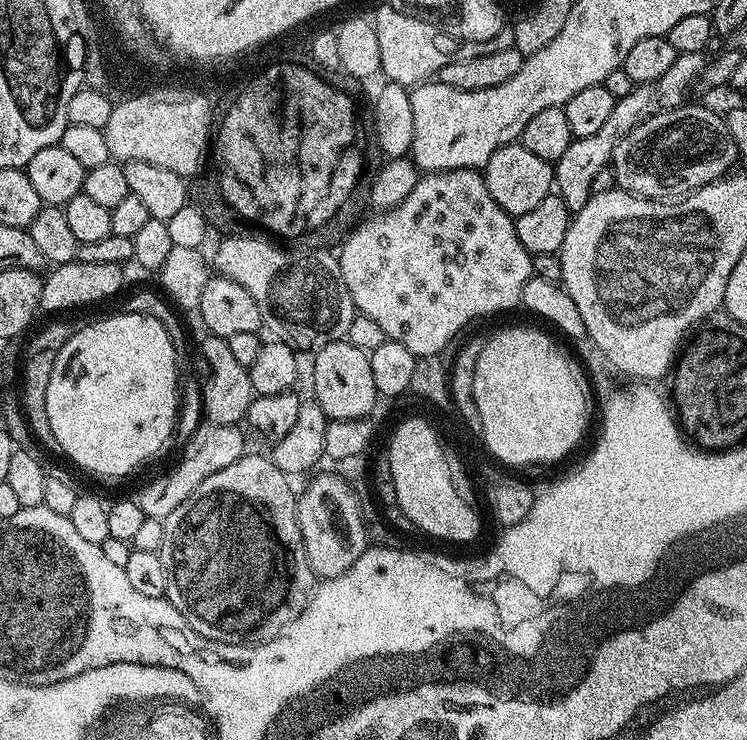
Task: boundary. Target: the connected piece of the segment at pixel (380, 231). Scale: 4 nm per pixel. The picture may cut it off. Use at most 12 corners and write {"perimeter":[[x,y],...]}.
{"perimeter":[[475,168],[430,172],[338,259],[416,357],[521,307],[532,253]]}

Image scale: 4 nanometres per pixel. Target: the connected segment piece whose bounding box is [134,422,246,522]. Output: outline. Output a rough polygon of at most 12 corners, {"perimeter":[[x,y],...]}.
{"perimeter":[[204,422],[188,453],[134,493],[149,521],[246,455],[240,424]]}

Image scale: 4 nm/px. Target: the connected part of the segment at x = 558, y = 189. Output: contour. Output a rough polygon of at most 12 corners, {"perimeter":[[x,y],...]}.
{"perimeter":[[679,53],[654,82],[637,84],[595,134],[554,161],[554,192],[569,213],[594,195],[634,126],[684,107],[705,57]]}

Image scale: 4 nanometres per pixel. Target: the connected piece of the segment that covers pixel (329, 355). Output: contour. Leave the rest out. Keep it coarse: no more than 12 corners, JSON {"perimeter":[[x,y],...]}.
{"perimeter":[[345,338],[315,349],[312,392],[329,420],[371,417],[368,352]]}

